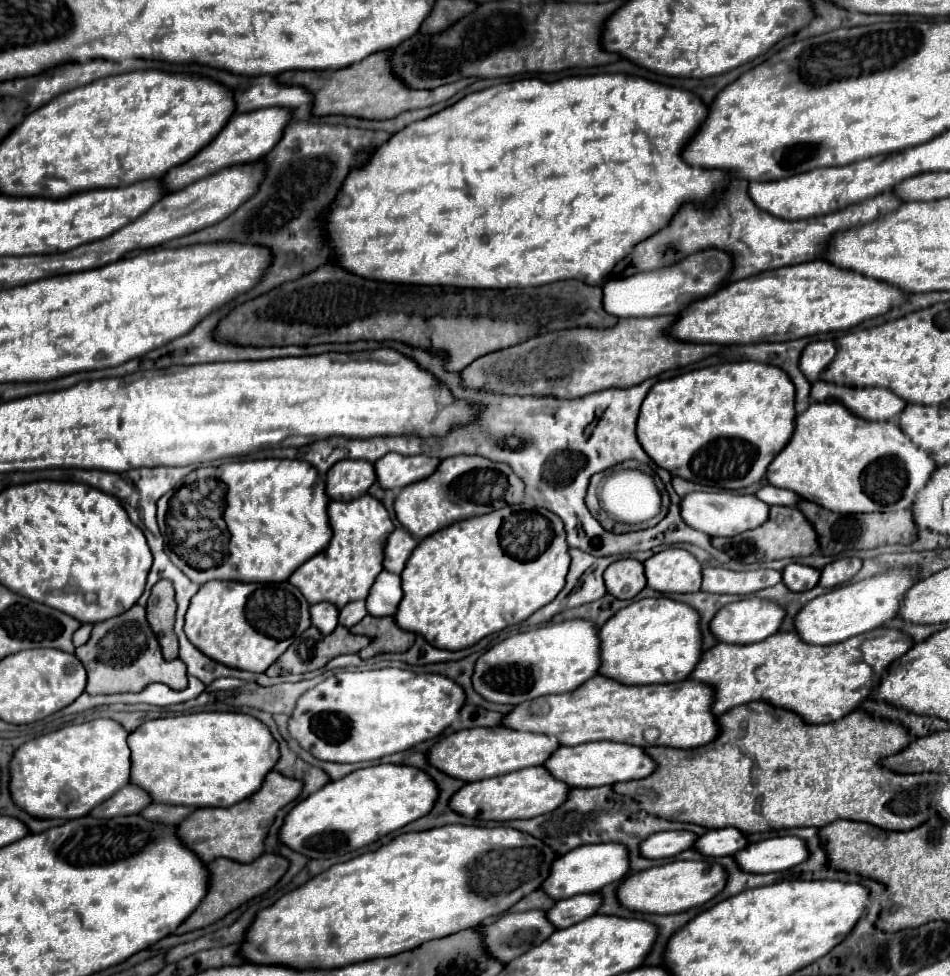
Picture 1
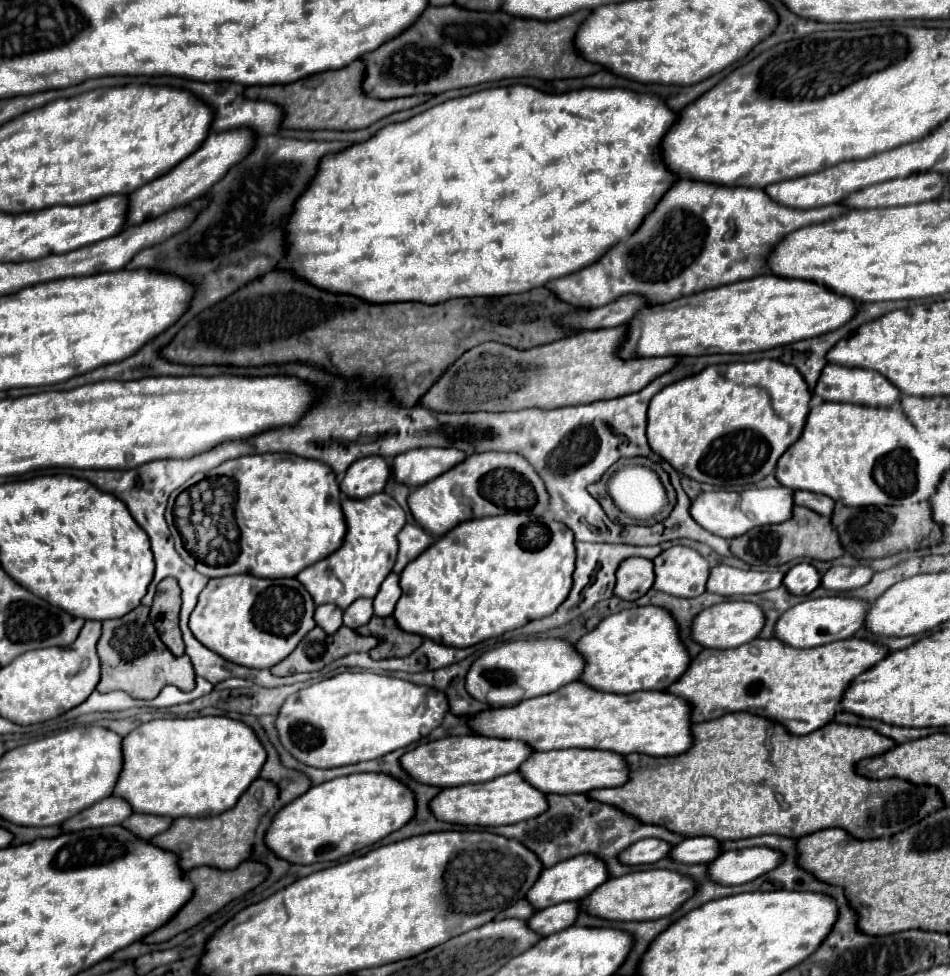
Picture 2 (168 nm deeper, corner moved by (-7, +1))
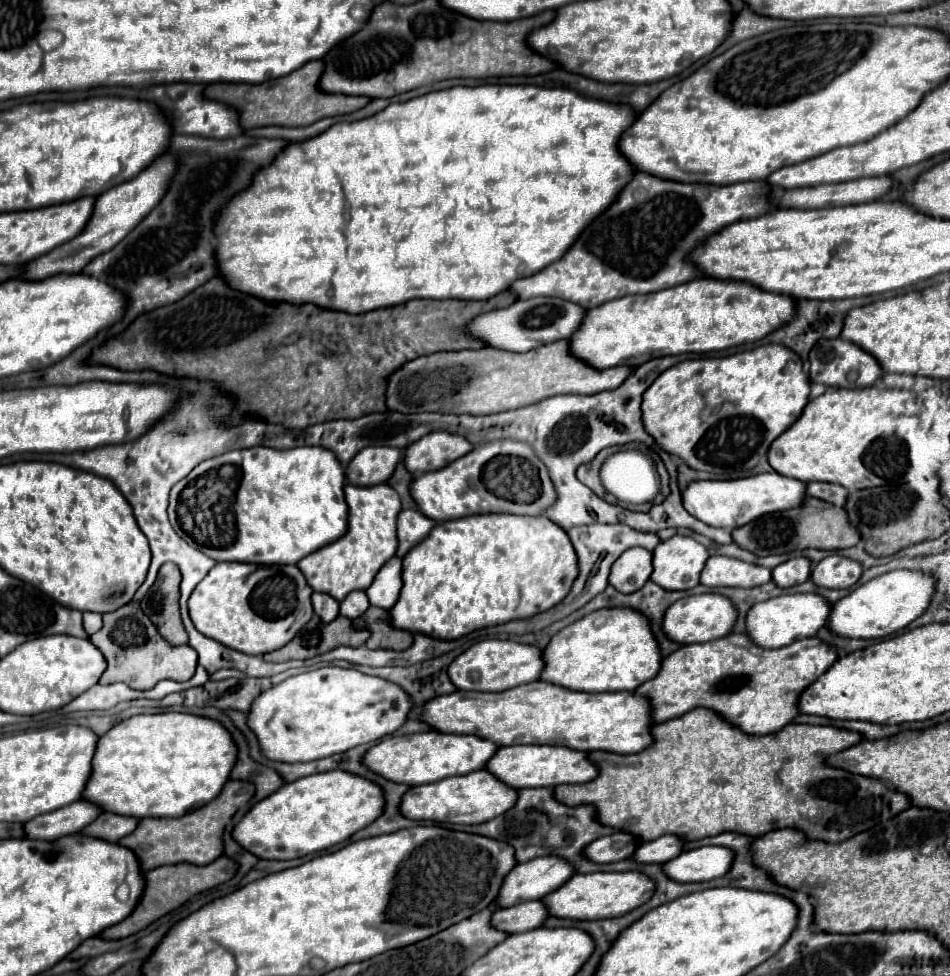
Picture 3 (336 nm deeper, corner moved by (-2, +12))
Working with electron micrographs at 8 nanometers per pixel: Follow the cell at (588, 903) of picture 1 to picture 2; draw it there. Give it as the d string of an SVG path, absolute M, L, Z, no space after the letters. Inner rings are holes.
M562 902L534 912L528 918L528 928L540 936L550 936L564 928L570 928L578 916L578 902Z

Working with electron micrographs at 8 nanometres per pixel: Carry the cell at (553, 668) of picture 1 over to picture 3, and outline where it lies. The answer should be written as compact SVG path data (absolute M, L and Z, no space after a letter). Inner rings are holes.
M487 639L475 643L465 653L461 653L449 665L449 677L457 689L463 691L505 691L523 683L533 683L541 677L545 669L543 651L535 645L523 645L517 641Z

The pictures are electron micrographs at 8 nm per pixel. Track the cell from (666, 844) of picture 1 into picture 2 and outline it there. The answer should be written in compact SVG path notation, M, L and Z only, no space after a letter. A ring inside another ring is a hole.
M644 838L634 842L630 848L624 848L624 852L620 852L618 860L626 866L638 866L638 864L654 864L656 860L664 858L668 854L670 846L662 840L656 838Z

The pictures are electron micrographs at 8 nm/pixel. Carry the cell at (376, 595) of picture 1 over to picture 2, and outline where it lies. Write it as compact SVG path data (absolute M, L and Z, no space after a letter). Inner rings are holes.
M390 572L390 576L380 586L380 592L374 598L374 614L376 616L380 616L380 618L392 616L394 606L396 606L398 598L402 596L402 590L400 590L398 580L400 580L400 576L394 574L394 572Z

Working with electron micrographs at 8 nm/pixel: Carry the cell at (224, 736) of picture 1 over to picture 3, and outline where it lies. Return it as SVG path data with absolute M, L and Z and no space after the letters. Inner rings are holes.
M155 713L135 715L113 729L109 729L97 743L93 757L93 773L83 797L99 801L103 811L131 815L131 817L179 817L205 803L213 801L229 781L233 765L237 763L237 745L231 733L215 719L189 715L189 713Z

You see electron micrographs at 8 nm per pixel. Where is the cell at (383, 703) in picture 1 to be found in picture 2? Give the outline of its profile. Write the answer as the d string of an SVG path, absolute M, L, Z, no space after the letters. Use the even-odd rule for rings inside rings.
M342 672L294 692L282 704L276 730L282 746L302 764L336 768L380 758L438 728L448 712L442 692L374 672Z

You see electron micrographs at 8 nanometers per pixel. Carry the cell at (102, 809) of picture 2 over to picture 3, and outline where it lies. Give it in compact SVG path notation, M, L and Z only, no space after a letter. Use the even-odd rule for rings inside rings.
M79 799L75 803L69 803L61 809L57 809L57 811L51 811L51 813L31 819L29 823L25 823L25 831L27 831L27 837L53 841L55 837L83 831L101 813L103 811L99 805L95 805L87 799Z

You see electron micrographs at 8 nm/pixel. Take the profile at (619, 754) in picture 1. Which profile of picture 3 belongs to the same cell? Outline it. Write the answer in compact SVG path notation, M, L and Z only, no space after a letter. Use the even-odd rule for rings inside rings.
M515 745L501 747L495 757L487 763L487 769L503 783L523 787L557 787L563 783L585 783L599 775L597 765L589 759L589 753L561 747L561 745Z

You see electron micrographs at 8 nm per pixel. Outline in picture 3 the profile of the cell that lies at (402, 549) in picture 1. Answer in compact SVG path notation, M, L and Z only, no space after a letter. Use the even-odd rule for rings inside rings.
M403 509L397 519L397 537L399 537L399 547L397 547L397 557L405 557L405 553L423 541L429 531L433 529L433 521L425 517L419 509Z

